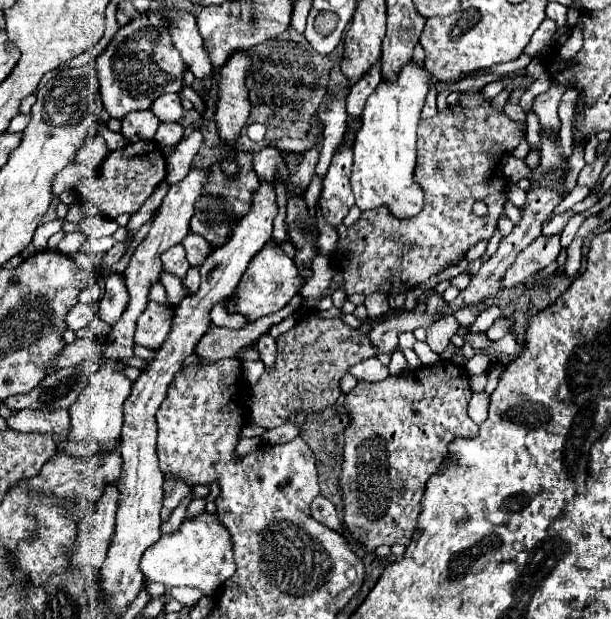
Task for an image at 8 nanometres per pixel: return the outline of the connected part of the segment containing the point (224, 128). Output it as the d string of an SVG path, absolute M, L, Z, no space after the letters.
M234 53L220 73L220 99L216 109L216 125L224 141L234 141L244 127L250 101L246 91L246 69L250 67L250 57L246 53Z

